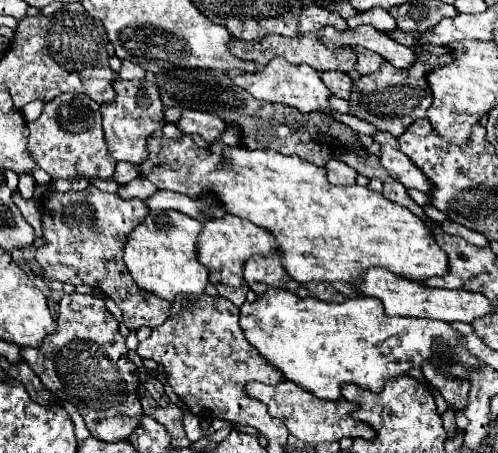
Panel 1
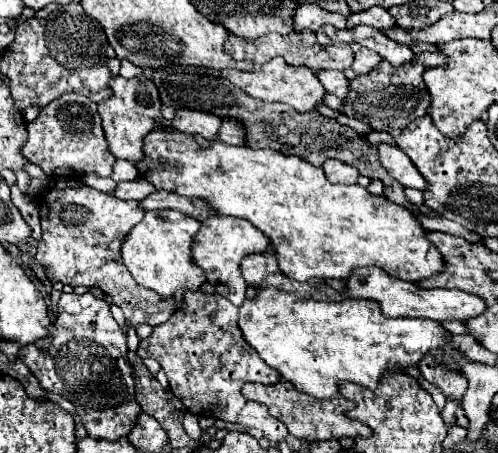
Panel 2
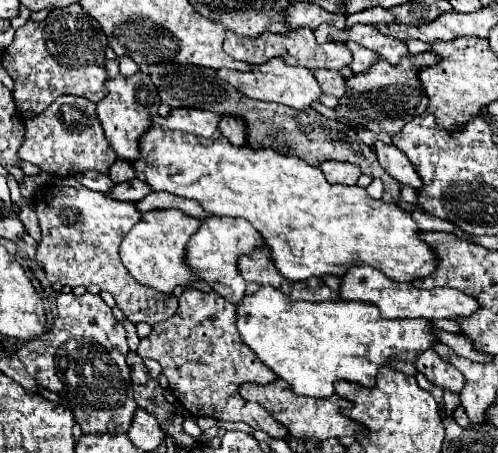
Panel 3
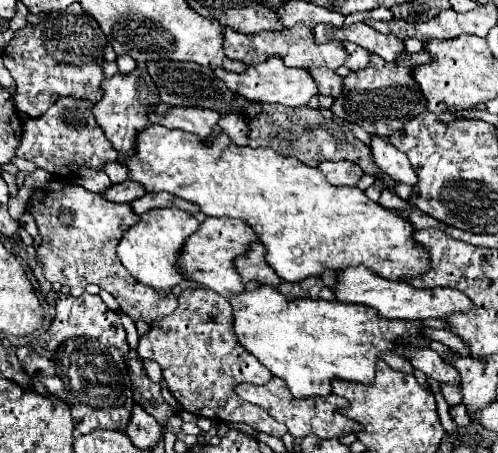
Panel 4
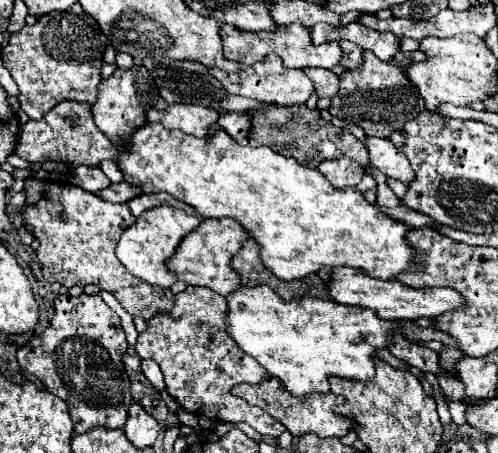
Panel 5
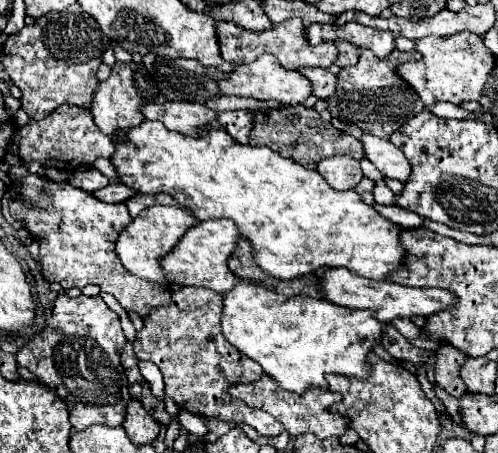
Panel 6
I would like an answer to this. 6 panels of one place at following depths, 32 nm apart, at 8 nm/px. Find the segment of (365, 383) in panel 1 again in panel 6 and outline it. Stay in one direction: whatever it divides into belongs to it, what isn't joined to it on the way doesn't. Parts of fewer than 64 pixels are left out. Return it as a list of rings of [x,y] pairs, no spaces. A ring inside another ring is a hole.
[[[240,280],[230,292],[222,294],[224,308],[222,308],[222,334],[224,338],[236,346],[242,354],[252,358],[262,366],[262,370],[280,384],[280,388],[302,394],[310,386],[318,386],[322,390],[328,390],[326,374],[344,374],[344,376],[356,376],[356,378],[368,378],[370,366],[368,366],[368,352],[374,348],[374,344],[380,342],[382,334],[382,322],[378,322],[372,312],[368,310],[352,310],[352,308],[340,308],[336,304],[330,304],[328,300],[310,298],[310,296],[294,296],[286,302],[278,302],[276,294],[270,292],[264,286],[244,282]]]

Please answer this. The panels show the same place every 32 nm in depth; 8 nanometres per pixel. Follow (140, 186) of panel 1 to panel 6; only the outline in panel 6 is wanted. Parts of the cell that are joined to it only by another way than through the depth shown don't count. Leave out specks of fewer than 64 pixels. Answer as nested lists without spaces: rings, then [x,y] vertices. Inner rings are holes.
[[[110,182],[106,188],[94,192],[92,196],[98,196],[98,200],[104,200],[104,202],[126,202],[134,194],[136,192],[132,188],[128,188],[126,184],[122,184],[122,182]]]

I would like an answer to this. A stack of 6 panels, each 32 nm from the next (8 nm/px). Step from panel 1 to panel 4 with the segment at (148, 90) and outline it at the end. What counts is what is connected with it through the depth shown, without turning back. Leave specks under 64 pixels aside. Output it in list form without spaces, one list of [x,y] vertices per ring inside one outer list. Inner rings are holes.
[[[142,66],[128,74],[118,72],[116,76],[106,78],[102,84],[102,98],[94,104],[92,112],[112,146],[122,156],[132,156],[136,134],[148,126],[148,112],[156,110],[156,102],[160,102],[160,96],[156,96],[156,86],[152,84],[146,68]]]

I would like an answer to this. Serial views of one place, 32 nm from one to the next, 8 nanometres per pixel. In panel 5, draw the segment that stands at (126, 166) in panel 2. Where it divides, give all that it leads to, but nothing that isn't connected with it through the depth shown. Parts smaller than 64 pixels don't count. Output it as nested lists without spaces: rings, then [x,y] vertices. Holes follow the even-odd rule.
[[[102,160],[98,166],[100,166],[102,172],[110,178],[110,182],[120,182],[120,180],[124,180],[124,174],[120,172],[120,168],[116,166],[114,160],[112,160],[112,162],[110,162],[110,160]]]

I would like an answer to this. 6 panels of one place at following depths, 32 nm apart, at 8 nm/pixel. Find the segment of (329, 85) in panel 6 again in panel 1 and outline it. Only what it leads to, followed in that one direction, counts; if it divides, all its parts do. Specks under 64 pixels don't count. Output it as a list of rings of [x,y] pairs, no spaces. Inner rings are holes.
[[[320,72],[320,78],[334,96],[338,96],[338,98],[350,96],[352,80],[344,72]]]

